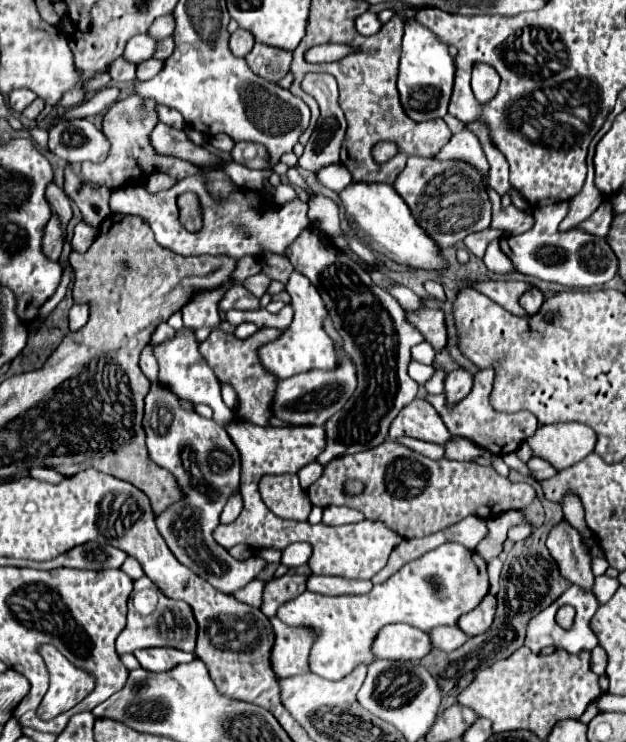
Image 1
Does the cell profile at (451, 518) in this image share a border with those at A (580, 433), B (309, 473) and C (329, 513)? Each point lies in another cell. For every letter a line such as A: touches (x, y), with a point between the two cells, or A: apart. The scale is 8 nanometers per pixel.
A: apart
B: touches (317, 478)
C: touches (347, 506)

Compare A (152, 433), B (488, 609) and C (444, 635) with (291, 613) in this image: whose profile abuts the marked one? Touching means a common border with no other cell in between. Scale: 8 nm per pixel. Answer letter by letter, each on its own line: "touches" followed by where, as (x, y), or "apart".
A: touches (322, 594)
B: touches (472, 609)
C: touches (441, 625)

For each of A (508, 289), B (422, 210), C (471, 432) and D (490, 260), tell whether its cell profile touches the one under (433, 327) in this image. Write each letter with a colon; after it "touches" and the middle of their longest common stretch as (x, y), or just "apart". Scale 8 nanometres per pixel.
A: apart
B: apart
C: apart
D: apart

